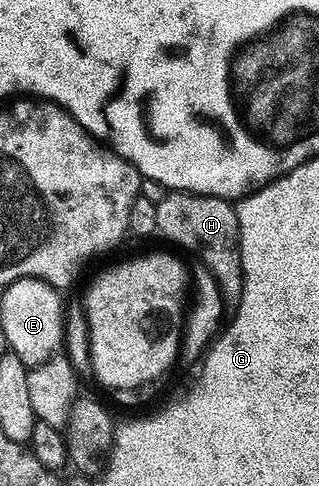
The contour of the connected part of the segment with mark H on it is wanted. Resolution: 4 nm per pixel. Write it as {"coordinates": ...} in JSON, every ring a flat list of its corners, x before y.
{"coordinates":[[175,190,159,197,157,233,165,236,172,244,185,244,188,248,200,251,199,263,212,272,220,288,225,305,235,310,240,304,244,289,242,258,240,257,240,227,233,201,217,196,199,196,197,192,178,192]]}

